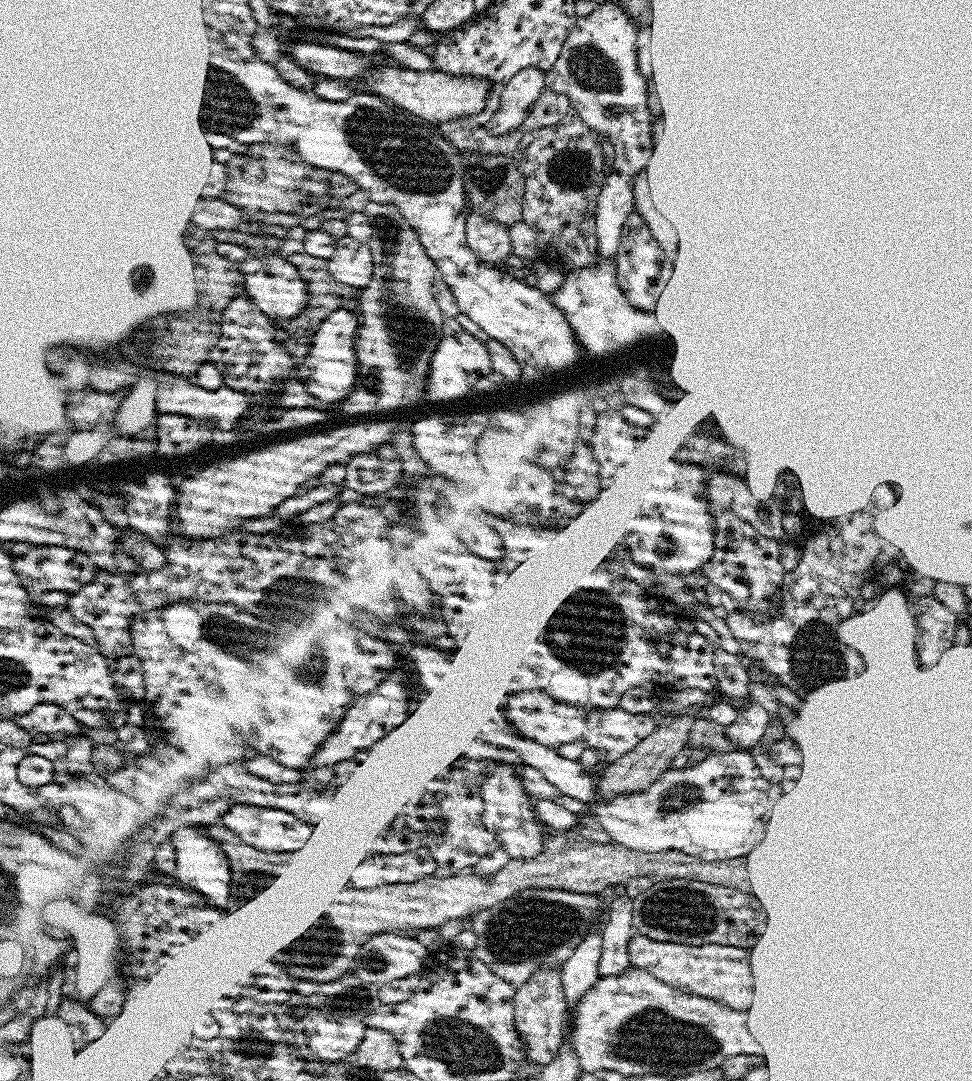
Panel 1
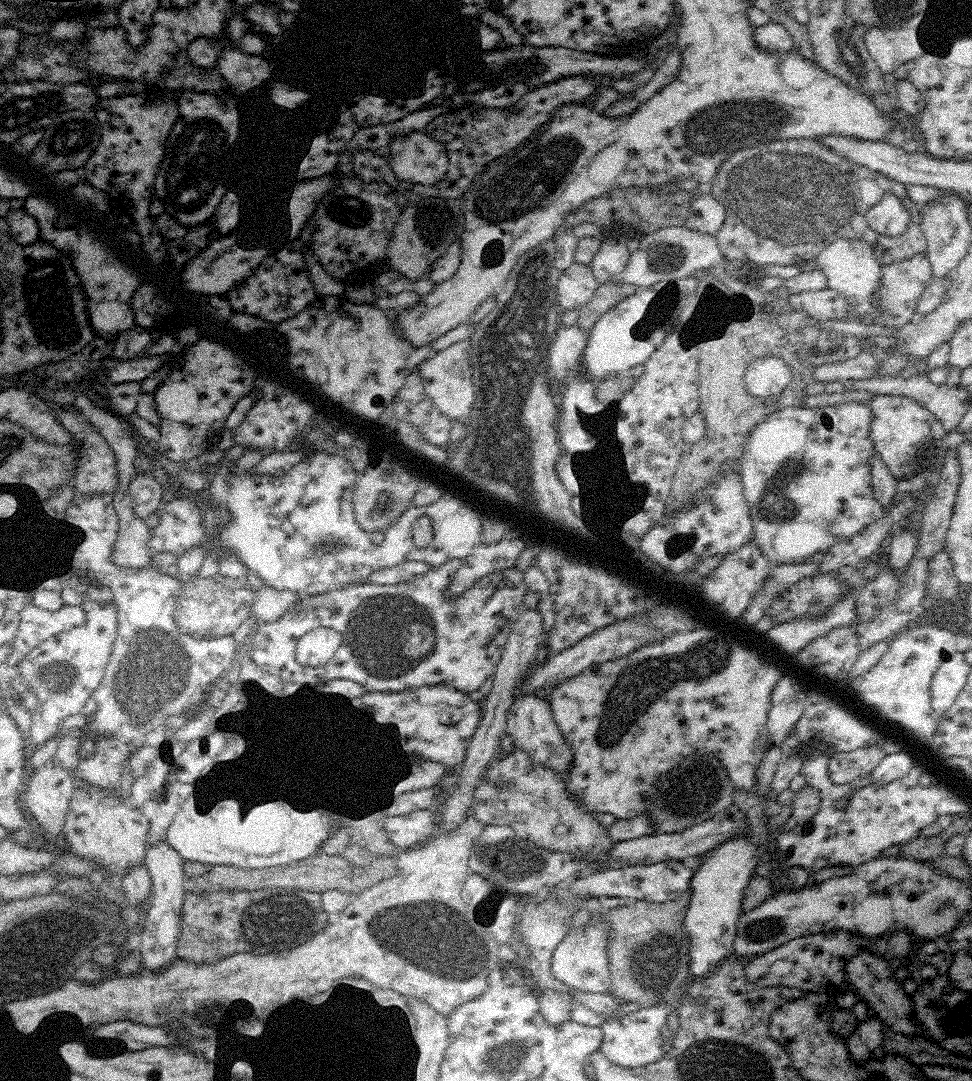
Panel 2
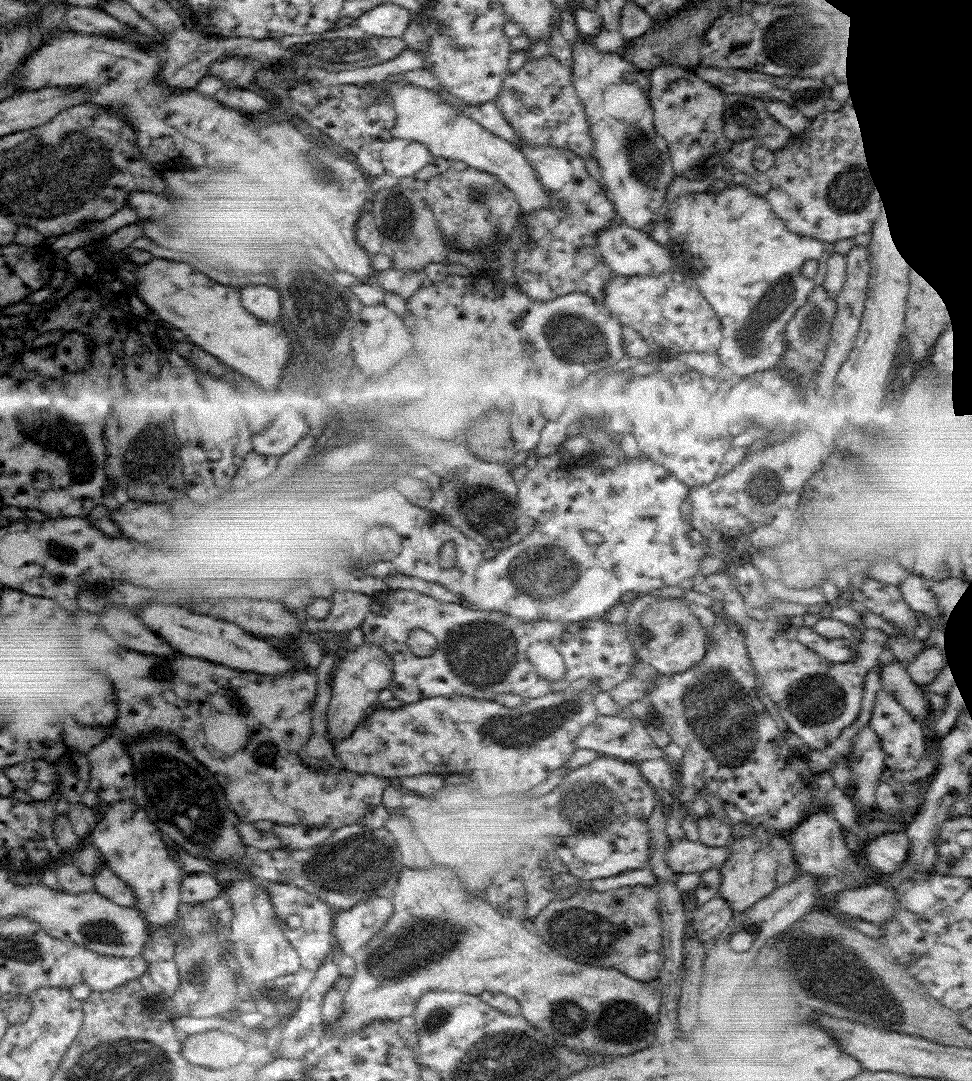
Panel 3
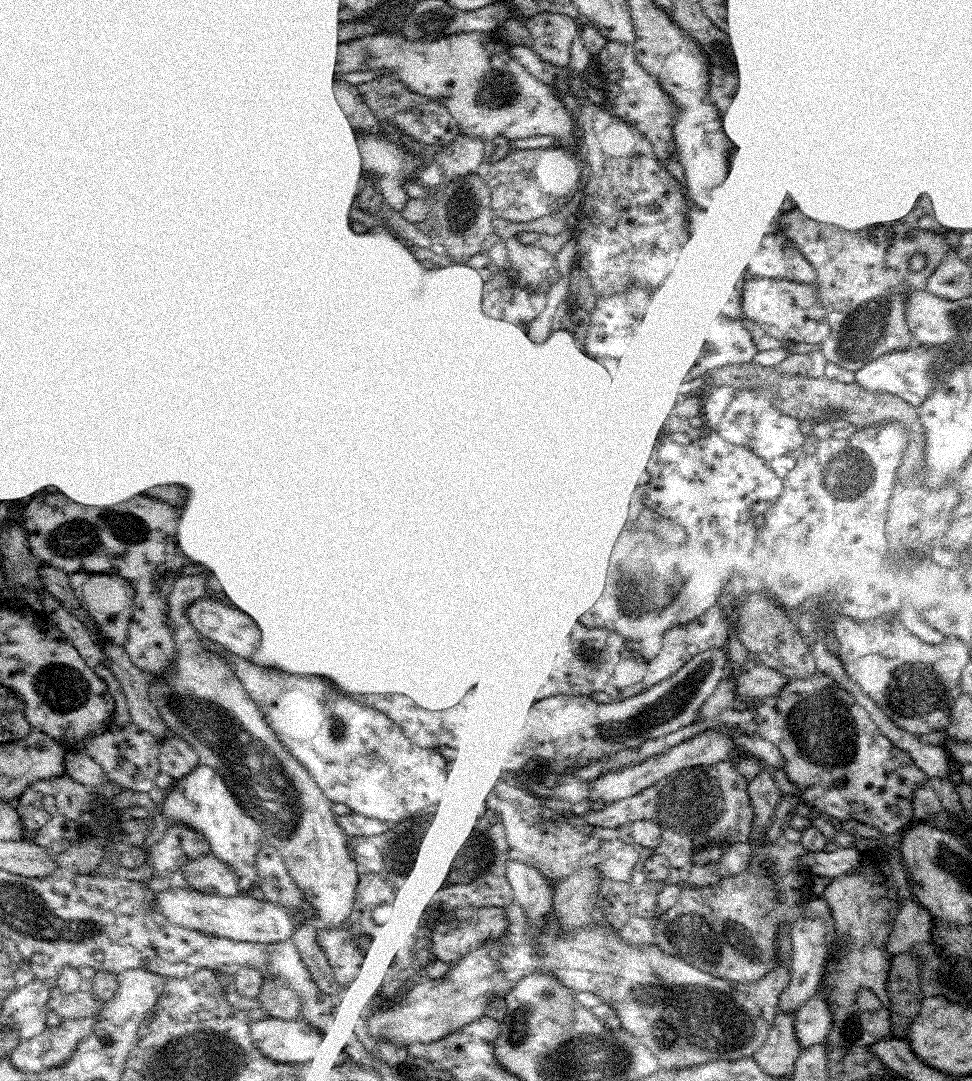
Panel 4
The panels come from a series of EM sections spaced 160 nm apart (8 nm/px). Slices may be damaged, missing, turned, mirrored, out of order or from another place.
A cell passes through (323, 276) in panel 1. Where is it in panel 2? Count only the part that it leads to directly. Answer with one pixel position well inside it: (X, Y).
(606, 296)

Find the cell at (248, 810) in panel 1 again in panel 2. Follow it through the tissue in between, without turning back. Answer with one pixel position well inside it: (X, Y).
(543, 926)

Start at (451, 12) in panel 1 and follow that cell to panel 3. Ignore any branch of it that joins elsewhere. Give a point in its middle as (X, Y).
(390, 21)

